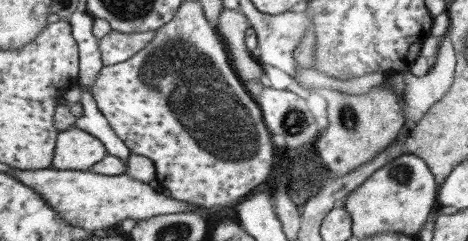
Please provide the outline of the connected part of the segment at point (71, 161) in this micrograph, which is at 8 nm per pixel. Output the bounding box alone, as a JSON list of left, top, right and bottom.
[52,126,109,171]

